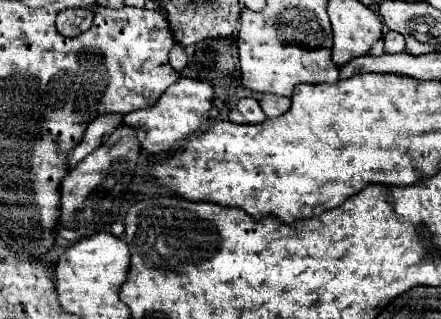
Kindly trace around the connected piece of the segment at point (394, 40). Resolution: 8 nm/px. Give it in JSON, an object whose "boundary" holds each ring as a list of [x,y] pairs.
{"boundary":[[[387,32],[385,34],[385,52],[389,52],[389,54],[405,52],[405,42],[403,42],[401,34],[397,34],[397,32]]]}

